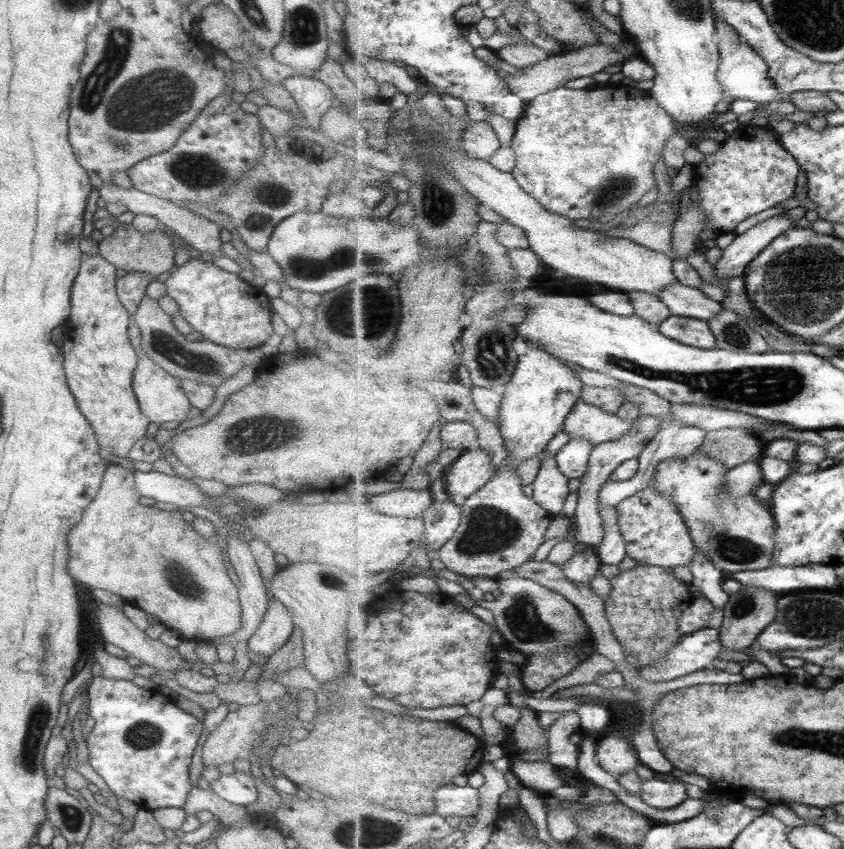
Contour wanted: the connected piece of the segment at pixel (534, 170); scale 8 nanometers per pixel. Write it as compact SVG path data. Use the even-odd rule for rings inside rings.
M595 84L594 86L587 87L582 90L573 90L573 88L557 88L557 90L551 90L546 94L537 95L533 101L531 101L531 108L524 112L522 117L516 125L514 138L513 138L513 150L517 154L517 166L512 172L517 182L528 191L533 198L537 199L547 211L553 212L553 214L561 214L566 218L573 221L579 219L586 219L587 221L596 221L601 216L605 215L617 215L621 212L628 212L633 208L637 208L639 200L651 192L657 184L656 177L656 164L663 161L663 148L667 144L667 140L677 133L678 123L673 116L670 116L664 107L661 107L650 94L649 91L637 90L637 88L630 88L629 86L611 84Z

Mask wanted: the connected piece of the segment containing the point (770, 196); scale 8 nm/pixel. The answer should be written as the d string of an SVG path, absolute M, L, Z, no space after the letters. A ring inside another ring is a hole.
M751 124L728 133L721 149L705 156L703 162L693 168L693 184L700 190L701 210L707 214L709 228L720 234L734 232L747 218L793 196L802 171L800 163L779 140L779 133L770 127Z

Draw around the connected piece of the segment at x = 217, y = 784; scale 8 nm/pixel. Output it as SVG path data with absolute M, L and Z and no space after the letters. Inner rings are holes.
M241 771L221 775L210 782L210 789L229 804L241 805L244 809L257 798L257 788L253 777Z

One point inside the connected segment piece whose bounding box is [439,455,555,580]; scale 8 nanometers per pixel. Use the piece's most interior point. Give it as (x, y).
(502, 527)

